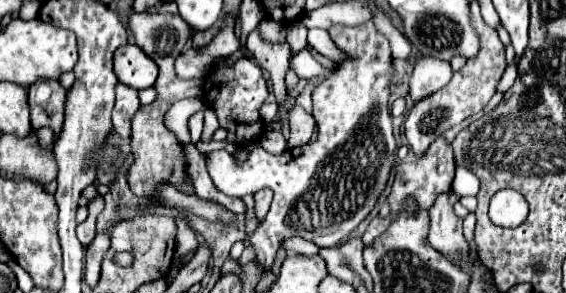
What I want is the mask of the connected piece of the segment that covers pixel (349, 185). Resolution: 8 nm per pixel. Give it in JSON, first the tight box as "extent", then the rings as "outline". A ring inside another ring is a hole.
{"extent":[207,21,395,275],"outline":[[[373,21],[359,27],[335,25],[329,29],[331,39],[339,49],[351,55],[351,61],[337,65],[333,71],[325,71],[325,81],[319,83],[313,91],[313,115],[317,119],[317,143],[303,145],[291,149],[291,159],[287,155],[271,155],[261,147],[255,147],[249,153],[249,159],[243,165],[237,165],[231,153],[213,151],[207,155],[207,171],[217,191],[229,197],[243,197],[247,193],[255,193],[263,187],[273,191],[273,203],[265,219],[257,225],[257,229],[249,235],[249,243],[255,251],[255,261],[259,267],[259,275],[267,273],[275,261],[275,255],[281,243],[289,237],[303,237],[313,241],[317,247],[335,247],[369,215],[375,207],[385,183],[389,179],[389,171],[393,165],[395,153],[395,137],[391,129],[389,117],[389,83],[391,83],[391,49],[385,35],[377,33]]]}

